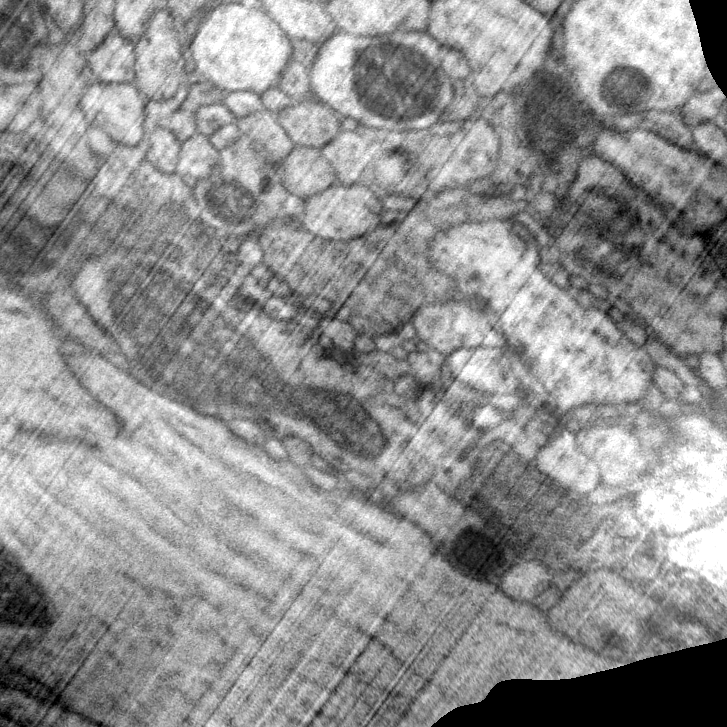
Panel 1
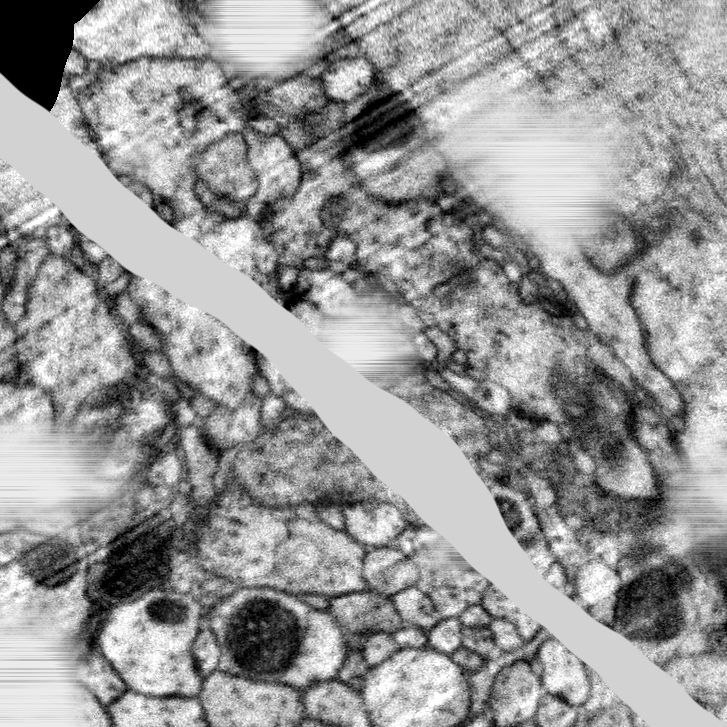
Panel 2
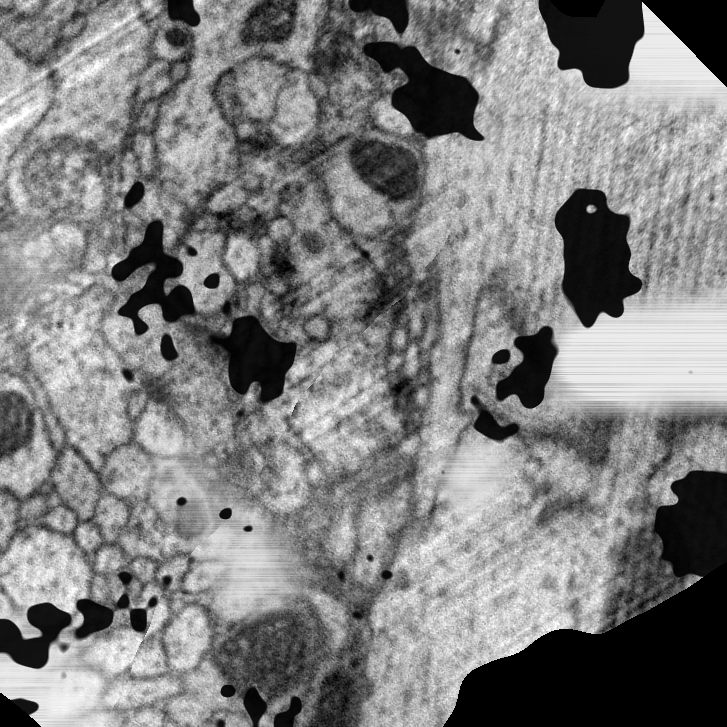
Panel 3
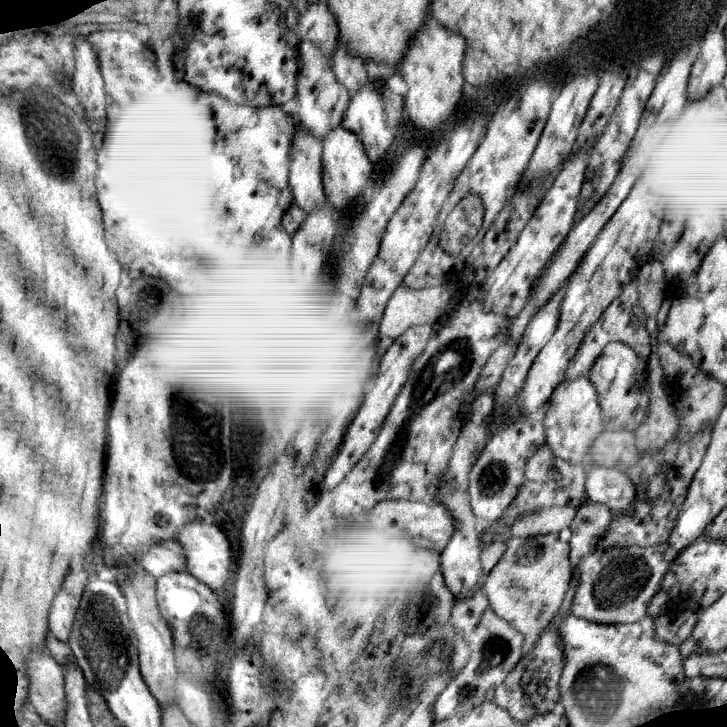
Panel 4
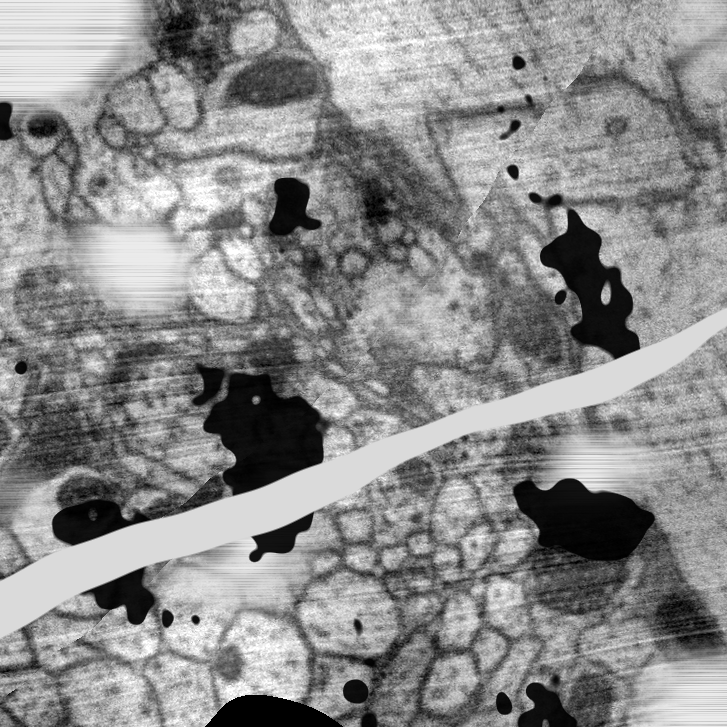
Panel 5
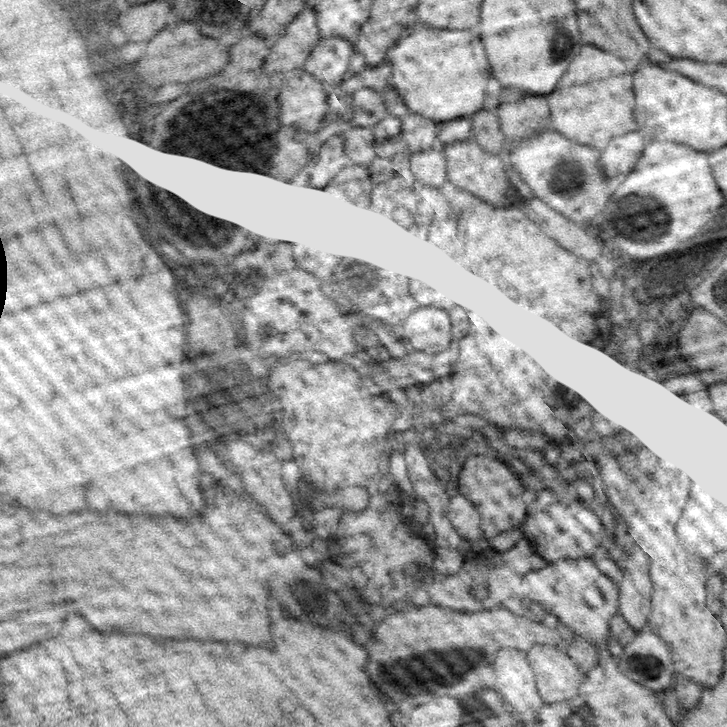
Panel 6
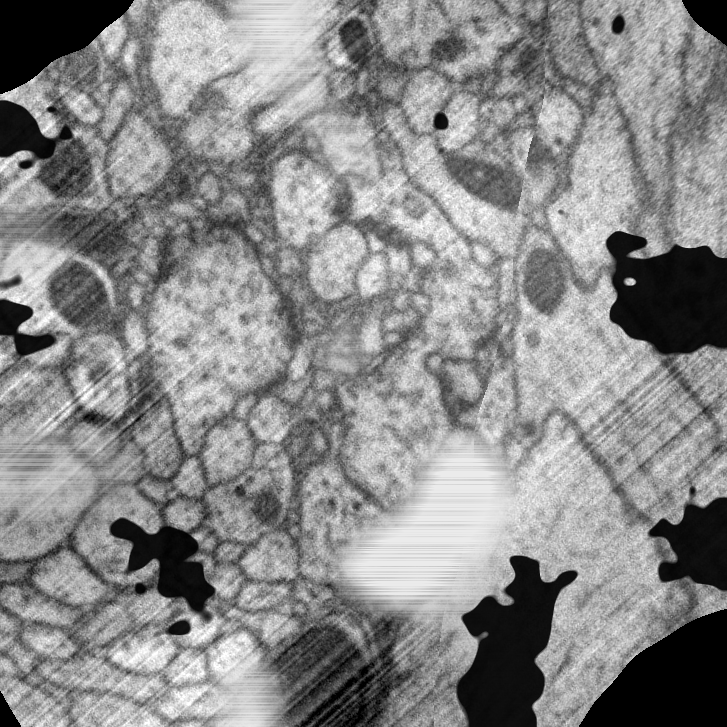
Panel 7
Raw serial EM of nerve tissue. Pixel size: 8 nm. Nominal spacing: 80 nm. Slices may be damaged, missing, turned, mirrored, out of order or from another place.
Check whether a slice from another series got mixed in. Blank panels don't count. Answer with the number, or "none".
4

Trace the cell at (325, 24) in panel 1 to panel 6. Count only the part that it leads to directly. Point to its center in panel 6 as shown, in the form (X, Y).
(520, 114)

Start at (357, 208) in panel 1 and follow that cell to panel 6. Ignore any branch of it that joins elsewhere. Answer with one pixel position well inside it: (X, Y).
(429, 328)

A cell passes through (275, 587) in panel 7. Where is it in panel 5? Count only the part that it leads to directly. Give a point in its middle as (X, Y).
(476, 547)

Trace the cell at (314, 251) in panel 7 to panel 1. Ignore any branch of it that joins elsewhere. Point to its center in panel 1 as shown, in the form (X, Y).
(447, 326)

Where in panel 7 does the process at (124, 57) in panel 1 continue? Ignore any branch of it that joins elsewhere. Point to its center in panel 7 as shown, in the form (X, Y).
(191, 667)

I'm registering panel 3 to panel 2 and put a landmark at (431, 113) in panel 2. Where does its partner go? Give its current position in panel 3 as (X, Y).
(435, 198)

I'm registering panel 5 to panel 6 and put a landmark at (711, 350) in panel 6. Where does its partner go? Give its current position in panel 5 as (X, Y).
(3, 371)

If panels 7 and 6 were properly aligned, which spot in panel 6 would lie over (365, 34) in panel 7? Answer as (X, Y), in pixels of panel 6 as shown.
(643, 677)

